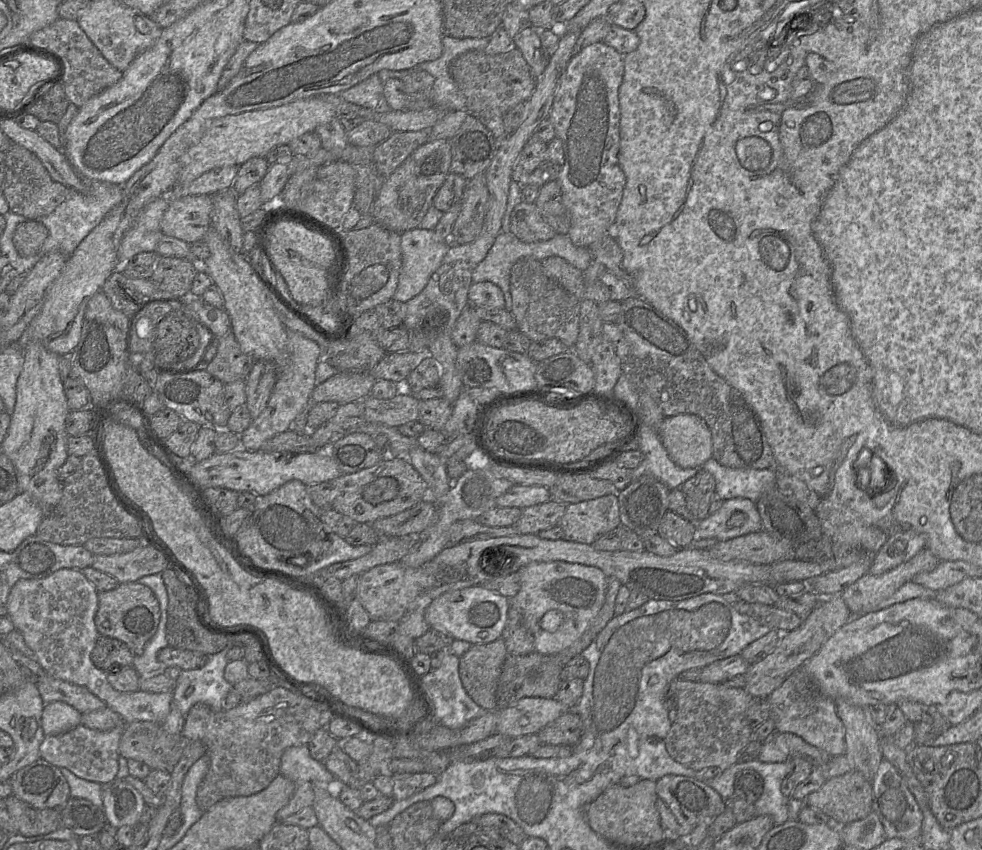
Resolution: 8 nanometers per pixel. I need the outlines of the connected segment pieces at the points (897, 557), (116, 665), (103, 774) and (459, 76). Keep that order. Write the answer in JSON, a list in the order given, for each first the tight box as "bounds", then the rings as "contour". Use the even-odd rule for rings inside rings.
[{"bounds":[868,531,926,575],"contour":[[[914,531],[890,534],[876,552],[868,571],[871,575],[880,575],[909,561],[926,547],[926,536]]]},{"bounds":[91,634,134,671],"contour":[[[100,634],[91,652],[94,665],[104,671],[118,671],[121,667],[132,666],[134,657],[123,642]]]},{"bounds":[39,724,123,784],"contour":[[[83,724],[57,736],[45,736],[39,747],[40,758],[54,766],[67,768],[76,776],[106,784],[117,778],[119,770],[119,742],[123,727],[109,731],[99,731]]]},{"bounds":[449,48,536,115],"contour":[[[517,48],[497,55],[488,55],[483,50],[462,54],[451,62],[449,72],[467,100],[467,112],[473,115],[478,115],[486,108],[497,108],[505,112],[528,101],[536,87],[536,79]]]}]

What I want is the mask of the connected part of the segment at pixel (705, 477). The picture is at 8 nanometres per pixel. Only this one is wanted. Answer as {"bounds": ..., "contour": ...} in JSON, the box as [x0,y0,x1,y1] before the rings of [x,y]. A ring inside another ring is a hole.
{"bounds":[680,469,715,522],"contour":[[[704,469],[688,479],[680,488],[685,497],[688,508],[697,522],[709,515],[712,496],[715,493],[715,479]]]}

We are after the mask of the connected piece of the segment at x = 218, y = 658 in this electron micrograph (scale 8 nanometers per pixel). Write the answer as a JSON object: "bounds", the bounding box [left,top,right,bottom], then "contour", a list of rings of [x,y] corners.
{"bounds":[173,644,233,717],"contour":[[[233,644],[208,657],[203,667],[193,670],[182,670],[173,691],[176,707],[185,717],[192,706],[201,703],[214,711],[224,710],[225,699],[233,685],[224,678],[228,664],[227,653]]]}

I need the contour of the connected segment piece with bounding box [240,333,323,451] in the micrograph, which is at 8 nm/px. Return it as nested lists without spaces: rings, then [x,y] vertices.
[[[289,333],[289,353],[289,367],[277,380],[265,409],[240,435],[241,447],[246,450],[260,450],[268,439],[293,428],[294,420],[304,412],[317,386],[315,371],[318,362],[323,358],[323,349],[300,333]]]

